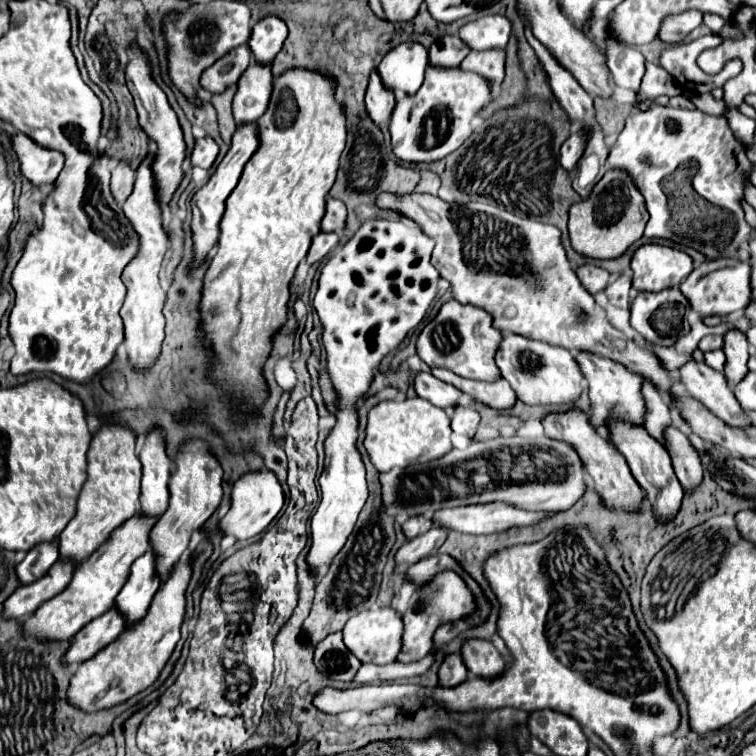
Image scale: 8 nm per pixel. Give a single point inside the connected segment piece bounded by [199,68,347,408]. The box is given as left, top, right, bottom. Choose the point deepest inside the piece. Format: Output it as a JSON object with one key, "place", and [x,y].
{"place":[269,219]}

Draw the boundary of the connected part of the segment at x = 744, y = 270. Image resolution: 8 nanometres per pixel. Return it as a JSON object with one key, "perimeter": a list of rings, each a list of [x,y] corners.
{"perimeter":[[[705,260],[701,266],[697,266],[685,282],[681,282],[681,292],[691,302],[693,310],[705,316],[727,316],[737,310],[743,310],[747,306],[749,298],[749,274],[751,266],[747,262],[729,262],[729,260]]]}

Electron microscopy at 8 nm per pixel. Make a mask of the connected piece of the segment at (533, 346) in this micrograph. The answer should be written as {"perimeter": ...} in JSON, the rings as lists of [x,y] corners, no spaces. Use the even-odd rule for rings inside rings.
{"perimeter":[[[503,332],[503,340],[495,354],[495,364],[499,366],[501,376],[515,390],[517,398],[527,404],[539,404],[543,408],[567,408],[573,406],[583,390],[583,374],[575,364],[575,356],[561,346],[551,346],[541,340]]]}

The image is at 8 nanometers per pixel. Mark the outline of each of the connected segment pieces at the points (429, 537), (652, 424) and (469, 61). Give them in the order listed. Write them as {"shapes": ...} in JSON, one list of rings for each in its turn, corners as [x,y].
{"shapes":[[[[431,528],[429,532],[417,536],[415,540],[409,540],[405,542],[397,554],[395,554],[395,564],[401,566],[401,564],[415,564],[423,558],[427,558],[429,554],[433,554],[447,538],[447,532],[443,532],[443,528]]],[[[643,378],[641,394],[647,408],[643,416],[643,426],[647,428],[647,432],[651,432],[651,436],[655,436],[663,444],[663,428],[671,424],[671,414],[667,412],[667,404],[663,404],[663,396],[655,388],[655,384],[651,384],[651,380]]],[[[471,50],[467,58],[461,62],[461,68],[467,68],[469,72],[479,72],[481,76],[487,76],[491,84],[501,84],[505,76],[505,50]]]]}

